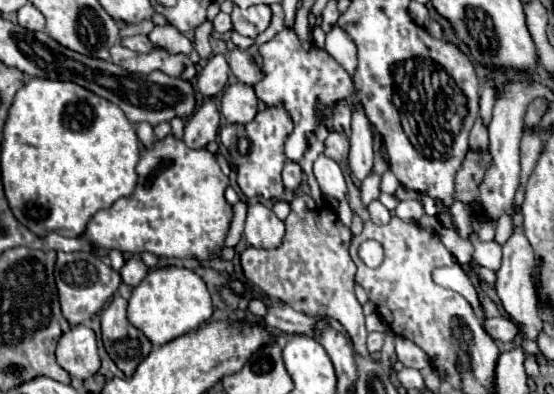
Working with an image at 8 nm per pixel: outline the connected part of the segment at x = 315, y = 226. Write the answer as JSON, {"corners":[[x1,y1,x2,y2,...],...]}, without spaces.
{"corners":[[298,190,290,200,282,246,272,250,248,246,240,256,240,264,246,280,258,286,264,294,280,298,304,314,330,316,338,320,348,330,354,348,360,354,368,354,364,312,354,292,356,264,348,252,350,240,350,228,340,222,336,210,328,202,318,204,310,194]]}

